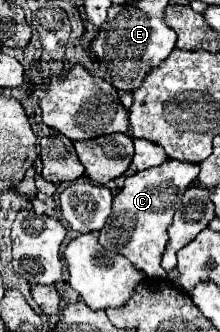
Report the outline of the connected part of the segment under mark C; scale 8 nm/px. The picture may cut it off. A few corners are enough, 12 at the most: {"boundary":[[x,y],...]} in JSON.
{"boundary":[[198,164],[128,176],[100,244],[166,278],[166,228]]}

